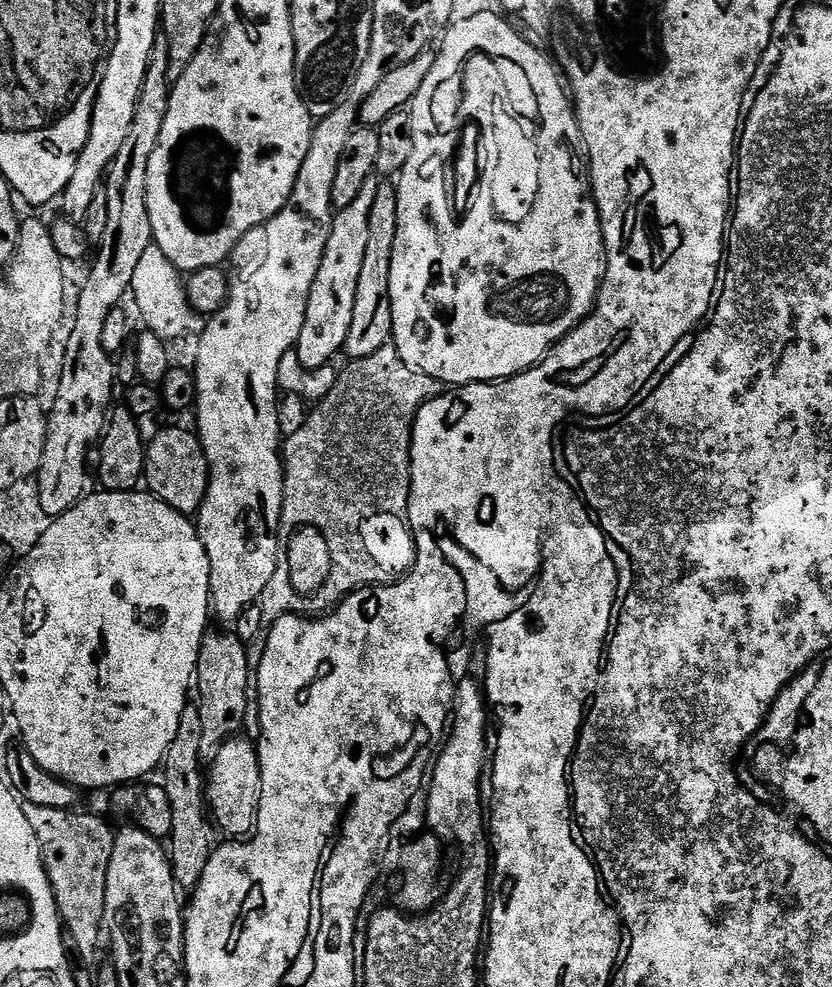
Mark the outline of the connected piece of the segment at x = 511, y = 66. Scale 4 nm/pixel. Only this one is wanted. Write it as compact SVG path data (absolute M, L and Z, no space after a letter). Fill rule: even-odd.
M476 12L473 16L468 16L465 20L457 19L443 33L442 39L439 41L440 48L436 52L436 61L430 70L430 74L426 74L426 82L422 82L422 90L418 90L418 94L412 100L410 111L412 113L412 121L414 122L414 154L410 154L410 162L406 162L404 171L399 173L398 187L396 188L396 197L398 198L398 234L394 238L394 258L390 264L390 310L392 311L392 338L391 343L396 345L398 354L402 358L402 362L406 362L406 366L410 366L414 370L418 370L422 374L430 374L430 378L441 380L446 386L459 386L461 384L487 384L497 380L508 380L512 376L516 376L519 372L525 372L527 368L532 368L535 364L539 364L544 359L544 355L549 352L552 347L560 343L560 340L585 320L587 316L591 316L592 309L596 306L596 296L600 293L600 282L604 279L604 235L602 234L602 226L600 225L600 211L596 205L596 200L592 197L592 181L588 170L588 161L584 151L584 139L580 137L580 123L576 121L576 114L573 105L570 103L569 93L566 91L565 85L562 83L561 73L558 71L557 65L551 59L547 60L534 45L528 40L523 40L506 21L503 15L492 12ZM472 106L486 106L482 112L482 116L488 116L488 120L496 122L496 144L498 144L498 154L492 148L490 150L472 150ZM472 158L488 158L488 168L482 172L484 180L474 180L474 182L482 182L482 194L480 198L476 196L476 200L472 200Z

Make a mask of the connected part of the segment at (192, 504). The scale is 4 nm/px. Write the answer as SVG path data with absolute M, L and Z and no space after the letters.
M165 427L158 436L146 444L144 458L144 480L151 495L157 496L166 506L178 510L183 516L195 517L208 493L208 458L200 445L200 437L195 431L187 432L184 428Z

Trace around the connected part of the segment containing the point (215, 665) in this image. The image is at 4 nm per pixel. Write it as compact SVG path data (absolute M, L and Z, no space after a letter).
M209 631L205 635L198 666L194 677L195 691L200 691L198 705L202 718L202 744L204 754L215 753L225 740L233 739L248 716L250 700L250 672L248 676L248 652L245 641L239 635L228 632Z

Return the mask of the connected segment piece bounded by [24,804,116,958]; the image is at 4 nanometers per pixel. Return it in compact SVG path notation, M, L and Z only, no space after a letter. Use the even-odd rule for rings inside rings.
M24 804L26 822L30 822L30 827L34 829L34 834L38 838L38 846L44 859L44 869L48 875L50 886L54 890L54 898L60 911L60 919L71 925L73 937L78 941L83 953L87 958L92 958L100 948L100 932L102 936L106 928L104 923L106 874L110 866L110 854L116 838L113 829L108 829L106 821L99 820L98 817L91 816L88 812L80 811L66 808L54 810L50 806Z

